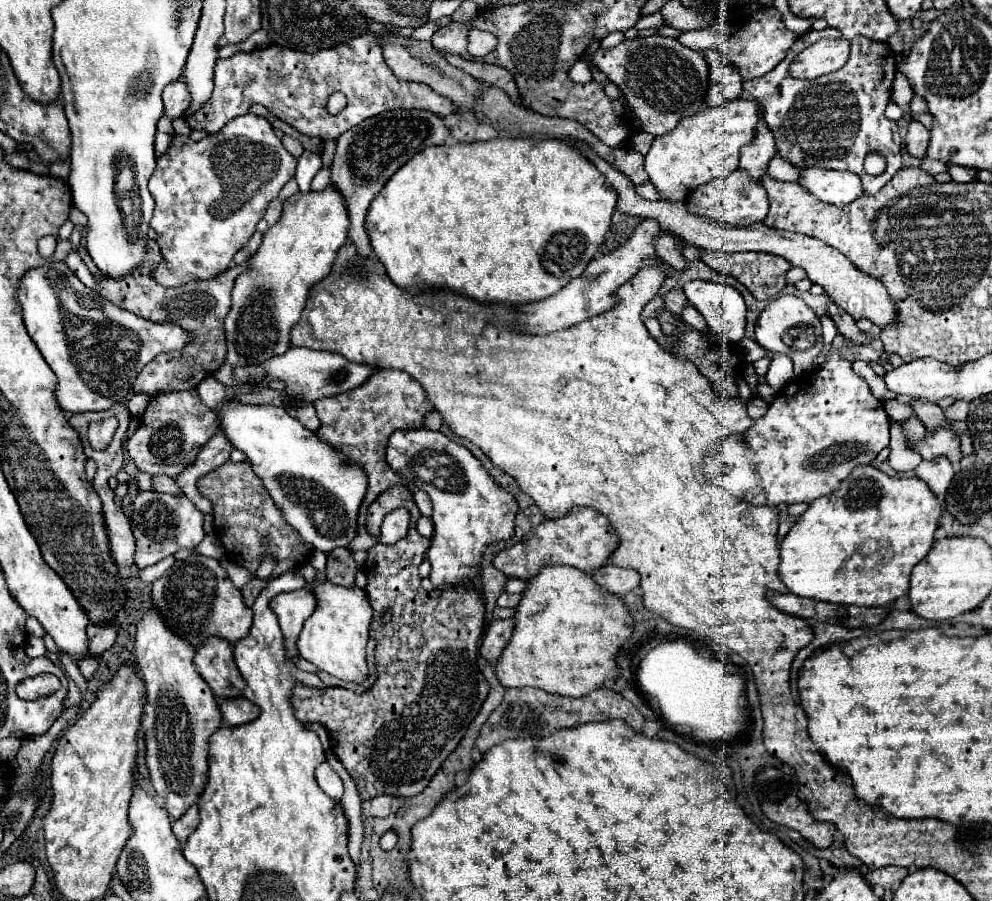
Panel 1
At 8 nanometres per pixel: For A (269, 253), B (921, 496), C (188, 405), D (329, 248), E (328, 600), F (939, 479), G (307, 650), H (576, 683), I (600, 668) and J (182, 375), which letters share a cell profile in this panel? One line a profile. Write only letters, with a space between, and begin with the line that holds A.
A D
B
C
E G
F
H I
J

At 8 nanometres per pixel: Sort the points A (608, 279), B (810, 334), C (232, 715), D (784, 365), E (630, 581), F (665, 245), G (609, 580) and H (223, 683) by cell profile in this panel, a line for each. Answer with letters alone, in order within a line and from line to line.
A
B
C
D
E G
F
H

